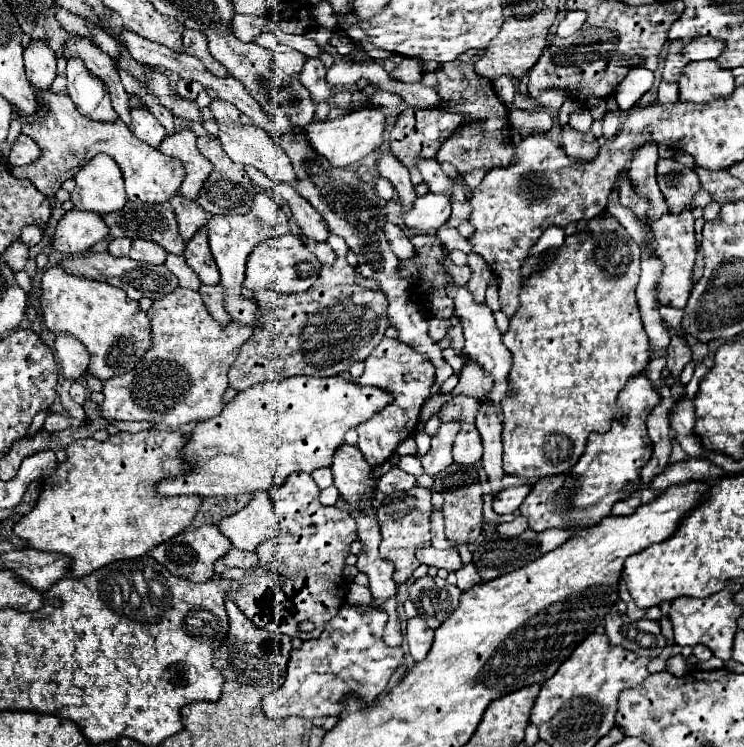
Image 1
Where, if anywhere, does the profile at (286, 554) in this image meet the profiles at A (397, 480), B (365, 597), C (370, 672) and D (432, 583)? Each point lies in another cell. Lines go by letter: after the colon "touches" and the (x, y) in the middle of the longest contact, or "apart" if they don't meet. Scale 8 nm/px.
A: apart
B: touches (347, 591)
C: touches (330, 619)
D: apart

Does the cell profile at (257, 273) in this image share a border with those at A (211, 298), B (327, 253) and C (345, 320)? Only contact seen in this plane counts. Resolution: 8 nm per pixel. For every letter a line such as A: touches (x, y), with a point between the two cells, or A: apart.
A: apart
B: touches (314, 254)
C: touches (312, 283)

